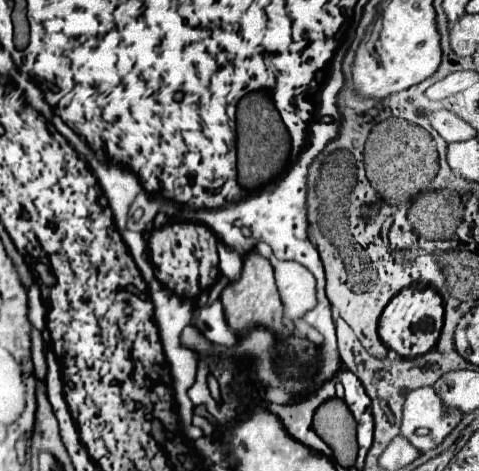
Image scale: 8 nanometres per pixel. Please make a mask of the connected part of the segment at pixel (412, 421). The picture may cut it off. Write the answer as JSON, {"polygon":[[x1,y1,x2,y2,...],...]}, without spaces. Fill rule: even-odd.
{"polygon":[[419,388,405,396,401,436,419,452,427,452,437,448,461,418,459,410,445,410,441,406,441,398,437,398,433,388],[419,428,427,428,429,432,415,432]]}

